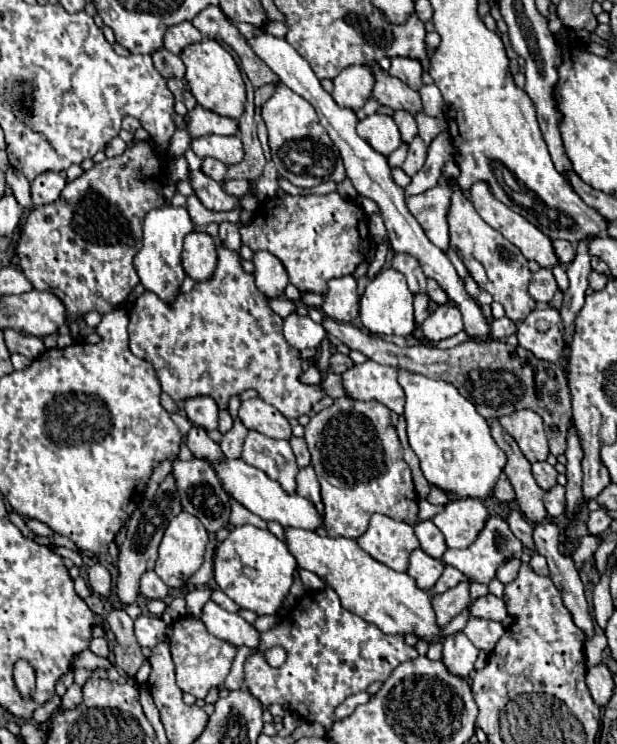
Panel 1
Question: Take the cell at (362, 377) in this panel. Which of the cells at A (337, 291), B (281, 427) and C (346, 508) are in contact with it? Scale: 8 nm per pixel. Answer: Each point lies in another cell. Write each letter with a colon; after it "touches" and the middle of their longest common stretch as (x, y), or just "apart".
A: apart
B: apart
C: touches (368, 401)

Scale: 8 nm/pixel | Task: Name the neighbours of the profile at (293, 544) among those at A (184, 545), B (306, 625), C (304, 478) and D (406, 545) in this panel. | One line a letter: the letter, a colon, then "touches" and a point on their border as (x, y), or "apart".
A: apart
B: touches (359, 615)
C: apart
D: touches (376, 559)

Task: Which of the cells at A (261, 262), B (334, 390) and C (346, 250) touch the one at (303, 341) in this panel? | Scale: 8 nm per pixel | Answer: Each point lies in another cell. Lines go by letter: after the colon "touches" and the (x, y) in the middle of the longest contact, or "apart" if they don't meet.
A: apart
B: apart
C: apart

